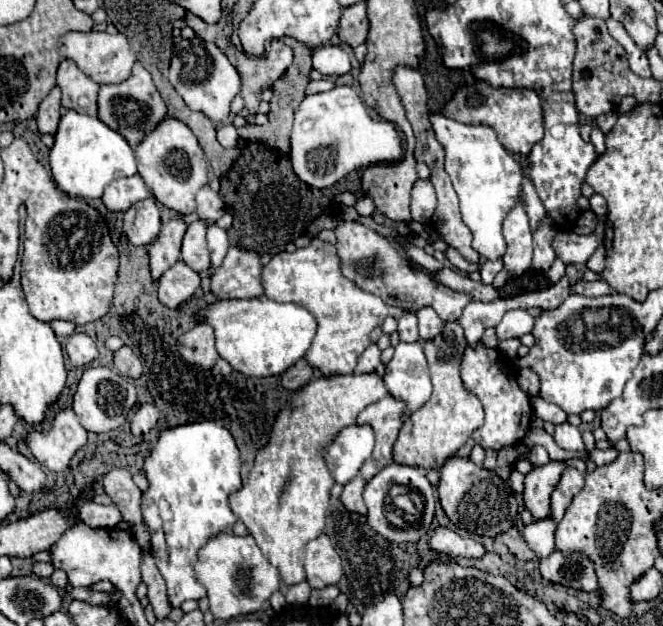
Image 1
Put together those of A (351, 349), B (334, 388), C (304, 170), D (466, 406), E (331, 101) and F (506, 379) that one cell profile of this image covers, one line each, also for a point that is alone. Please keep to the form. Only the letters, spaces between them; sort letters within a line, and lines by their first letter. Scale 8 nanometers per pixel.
A
B
C E
D
F

